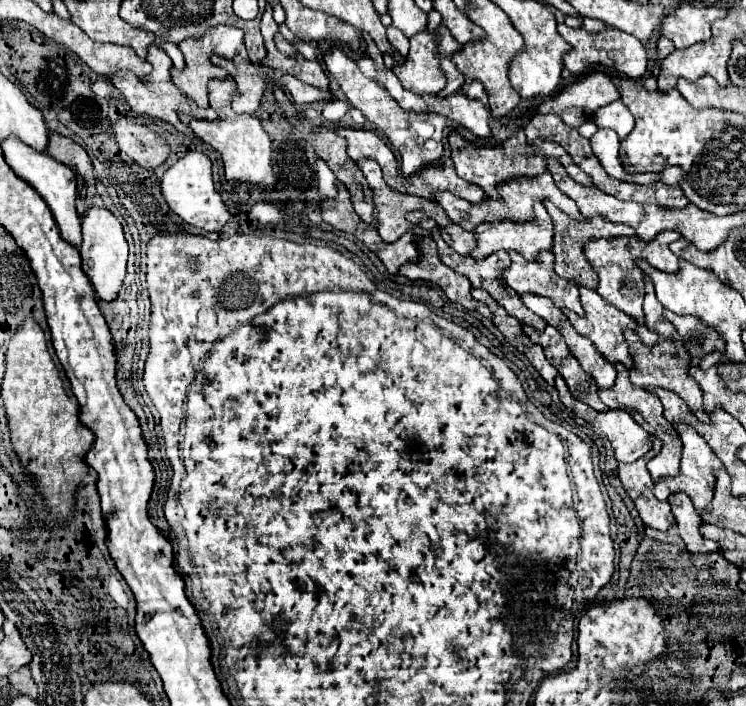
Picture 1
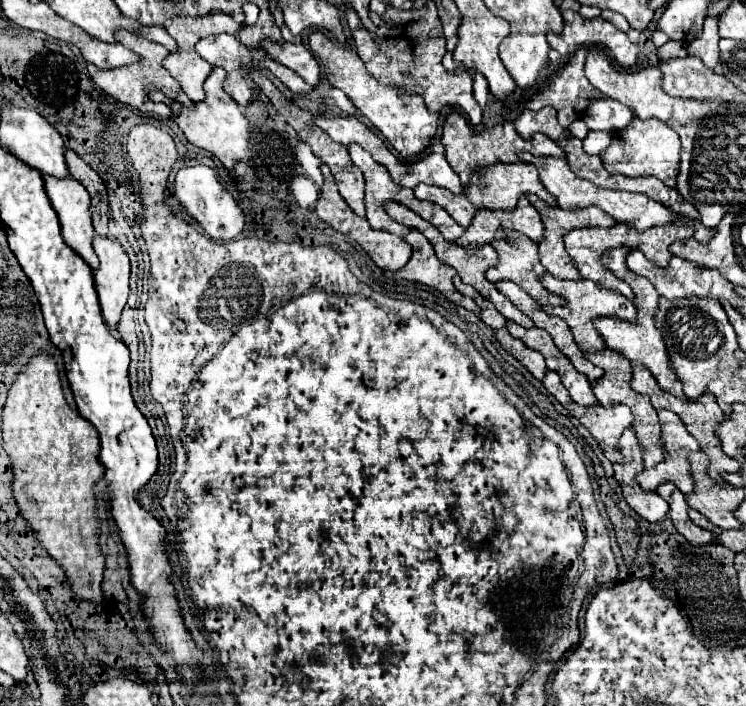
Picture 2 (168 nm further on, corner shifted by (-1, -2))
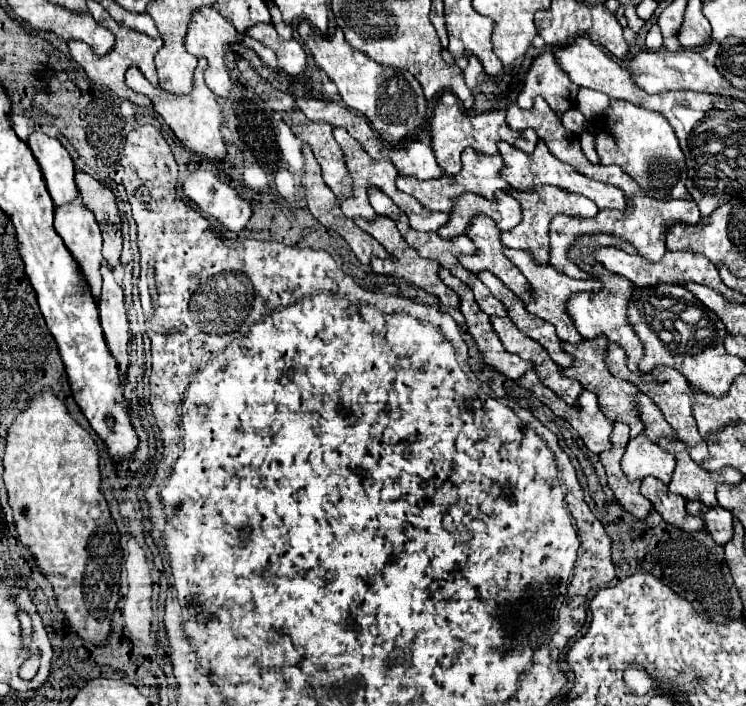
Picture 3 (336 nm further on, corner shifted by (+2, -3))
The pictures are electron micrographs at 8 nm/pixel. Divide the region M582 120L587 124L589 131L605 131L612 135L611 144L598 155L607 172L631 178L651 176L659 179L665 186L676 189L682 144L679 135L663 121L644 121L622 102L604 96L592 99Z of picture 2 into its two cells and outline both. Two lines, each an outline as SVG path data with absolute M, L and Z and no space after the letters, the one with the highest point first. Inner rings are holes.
M596 96L590 102L582 120L587 124L589 131L605 131L612 134L626 129L631 123L633 114L634 112L622 102Z
M634 113L626 129L612 133L612 142L599 153L603 166L610 174L621 174L631 178L651 176L663 182L665 186L676 189L676 178L680 171L681 139L676 132L659 119L647 121Z

